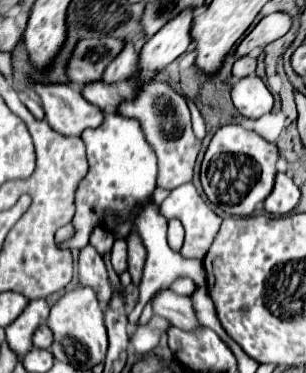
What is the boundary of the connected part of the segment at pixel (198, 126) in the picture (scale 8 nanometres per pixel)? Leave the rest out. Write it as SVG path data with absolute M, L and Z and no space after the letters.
M187 101L187 103L189 103L189 109L191 109L191 115L193 115L193 133L195 133L195 137L197 137L199 141L203 141L203 137L205 137L203 117L201 117L201 113L197 111L197 107L195 107L191 101Z

